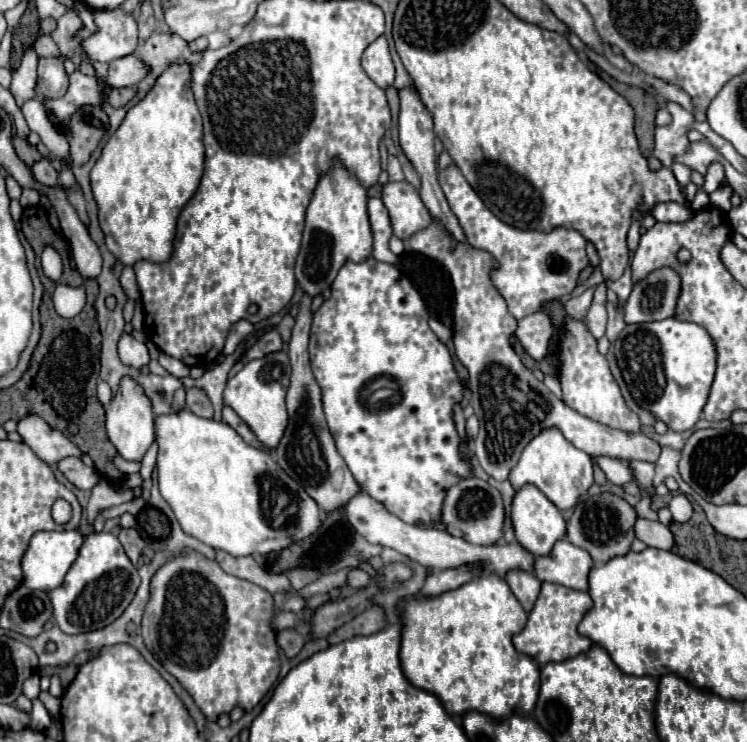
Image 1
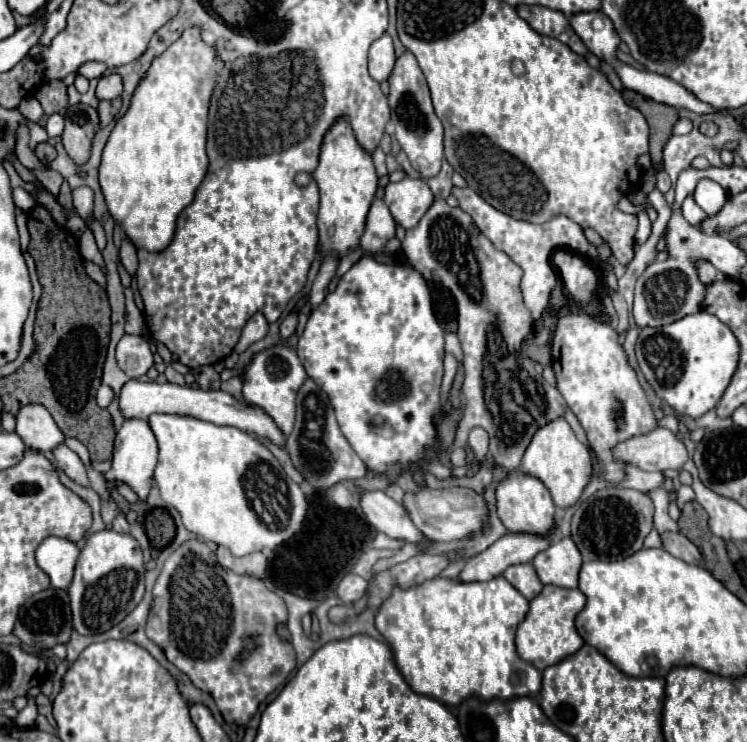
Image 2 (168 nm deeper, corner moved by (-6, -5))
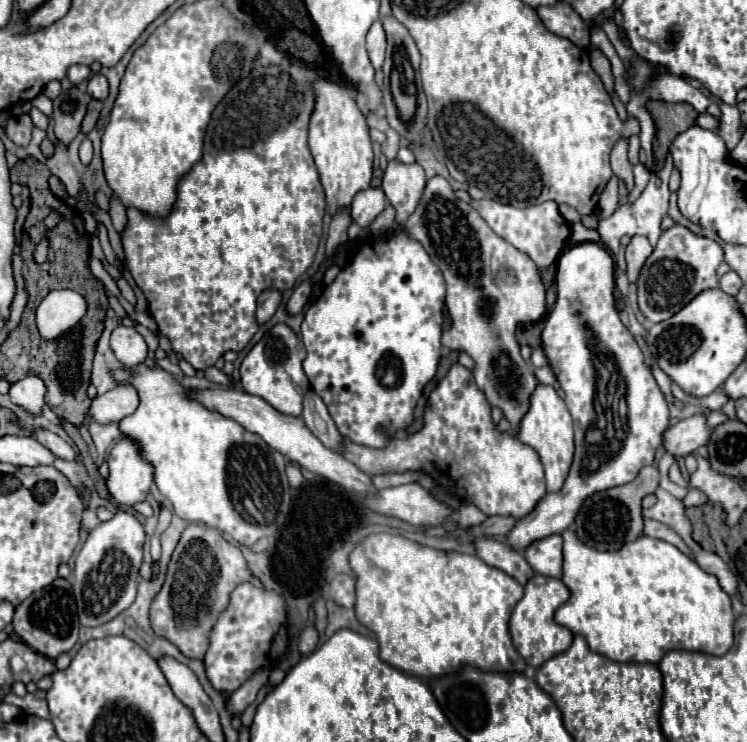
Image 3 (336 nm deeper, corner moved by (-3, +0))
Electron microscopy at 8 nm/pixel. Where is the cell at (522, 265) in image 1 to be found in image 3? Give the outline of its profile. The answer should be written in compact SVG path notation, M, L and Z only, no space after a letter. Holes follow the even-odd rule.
M474 201L472 207L480 213L480 217L490 225L490 229L500 235L502 239L506 239L508 243L512 243L516 249L520 249L522 253L526 253L540 271L544 271L548 265L554 263L554 259L560 255L564 243L570 239L570 225L566 223L566 219L560 215L558 205L554 201L546 201L534 207L512 207L512 205L504 205L504 203L496 203L496 201Z

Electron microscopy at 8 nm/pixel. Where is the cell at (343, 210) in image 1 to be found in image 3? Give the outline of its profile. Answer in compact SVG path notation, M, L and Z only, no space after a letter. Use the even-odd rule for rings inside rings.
M322 77L314 81L314 97L316 103L310 117L308 145L322 179L322 187L326 191L328 211L334 213L338 207L350 205L358 191L370 187L372 141L368 135L366 115L356 105L354 91Z

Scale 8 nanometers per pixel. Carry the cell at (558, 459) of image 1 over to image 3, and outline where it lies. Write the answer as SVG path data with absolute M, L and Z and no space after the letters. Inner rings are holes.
M540 383L534 389L534 395L530 395L530 411L522 417L522 423L518 425L518 437L522 443L538 451L546 471L548 491L560 491L574 457L574 431L572 431L572 417L566 409L566 403L558 397L552 385Z

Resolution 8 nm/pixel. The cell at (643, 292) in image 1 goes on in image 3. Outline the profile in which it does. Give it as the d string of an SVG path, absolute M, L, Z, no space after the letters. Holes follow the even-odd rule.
M672 225L658 239L656 249L646 259L638 277L638 305L646 319L660 323L676 315L704 289L718 287L716 269L722 263L722 249L708 237L698 237L682 225Z

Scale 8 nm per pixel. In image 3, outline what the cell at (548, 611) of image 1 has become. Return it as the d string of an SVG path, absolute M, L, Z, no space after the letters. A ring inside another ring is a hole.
M534 575L526 587L524 587L524 597L516 603L512 617L510 617L510 635L512 635L512 643L516 647L516 651L524 657L524 661L528 665L532 665L534 669L538 669L546 659L552 659L554 655L566 651L572 643L572 633L554 623L554 611L566 603L570 597L568 587L560 581L560 579L550 579L546 575Z

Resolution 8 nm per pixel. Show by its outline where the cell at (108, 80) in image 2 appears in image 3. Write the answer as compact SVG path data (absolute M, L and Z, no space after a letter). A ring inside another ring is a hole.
M92 75L90 79L88 79L88 95L92 97L92 99L106 99L108 97L108 81L106 81L106 77L104 75Z

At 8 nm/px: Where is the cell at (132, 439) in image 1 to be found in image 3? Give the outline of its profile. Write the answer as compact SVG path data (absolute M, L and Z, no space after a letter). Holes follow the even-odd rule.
M124 437L116 443L108 457L110 475L106 479L112 505L132 507L146 501L152 485L152 467L142 461L134 441Z

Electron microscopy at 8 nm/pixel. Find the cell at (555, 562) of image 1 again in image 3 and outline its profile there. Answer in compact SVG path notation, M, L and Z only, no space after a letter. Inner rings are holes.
M550 535L534 541L524 549L524 559L534 573L546 577L562 577L562 535Z

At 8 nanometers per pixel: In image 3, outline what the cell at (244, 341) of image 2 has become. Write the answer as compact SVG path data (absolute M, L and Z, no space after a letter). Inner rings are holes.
M266 289L260 297L258 297L258 311L256 311L256 317L258 317L258 323L266 323L276 307L280 305L282 301L282 293L278 289Z

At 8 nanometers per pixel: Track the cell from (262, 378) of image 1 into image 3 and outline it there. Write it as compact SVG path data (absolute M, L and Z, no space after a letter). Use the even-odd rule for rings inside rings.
M278 323L250 349L240 365L240 381L246 393L258 395L268 401L276 411L298 417L303 409L303 395L310 388L310 383L302 369L306 349L302 339L286 325Z

